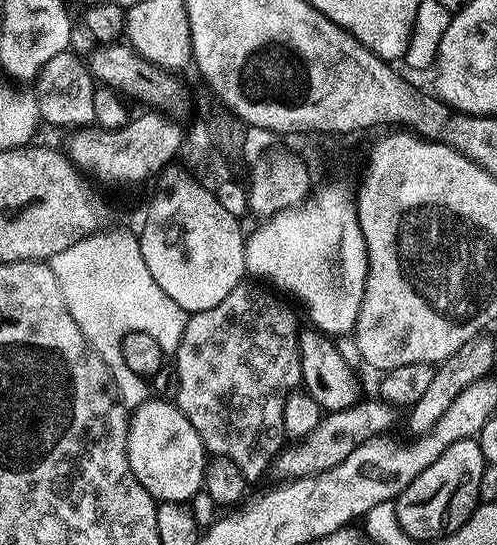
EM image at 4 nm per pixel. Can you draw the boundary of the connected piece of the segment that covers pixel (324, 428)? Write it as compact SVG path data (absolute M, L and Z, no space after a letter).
M360 399L352 407L342 409L339 413L327 412L316 431L312 431L305 441L283 448L278 455L277 468L282 468L286 472L285 476L290 479L328 471L328 467L344 463L344 459L348 459L348 455L352 455L356 447L368 443L373 437L389 434L394 425L395 406L381 399L373 400Z

